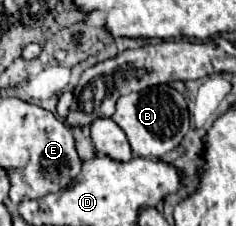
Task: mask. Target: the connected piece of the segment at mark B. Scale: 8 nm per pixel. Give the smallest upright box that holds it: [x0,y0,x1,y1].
[111,84,189,158]

